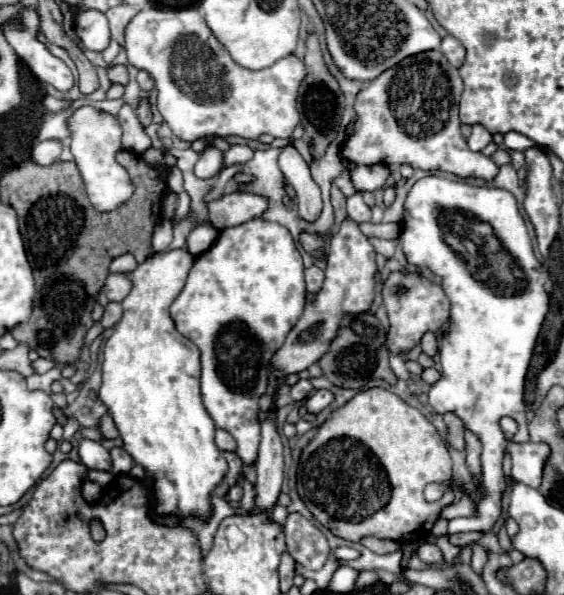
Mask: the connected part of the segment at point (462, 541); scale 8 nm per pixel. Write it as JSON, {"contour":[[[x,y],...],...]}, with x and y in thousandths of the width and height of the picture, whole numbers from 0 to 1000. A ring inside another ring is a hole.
{"contour":[[[814,896],[814,899],[796,899],[796,913],[821,919],[828,913],[839,913],[842,906],[849,906],[849,896]]]}

